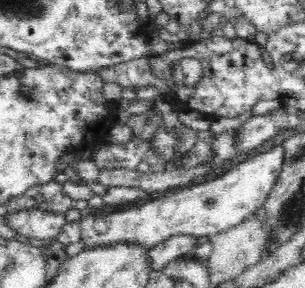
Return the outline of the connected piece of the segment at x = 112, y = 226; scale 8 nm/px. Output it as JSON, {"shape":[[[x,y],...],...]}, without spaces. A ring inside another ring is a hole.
{"shape":[[[282,145],[243,160],[214,180],[191,186],[139,207],[115,211],[106,216],[89,214],[81,218],[81,239],[84,248],[115,247],[117,244],[137,246],[143,250],[156,247],[171,236],[192,236],[201,241],[241,224],[262,206],[275,186],[283,162]]]}

